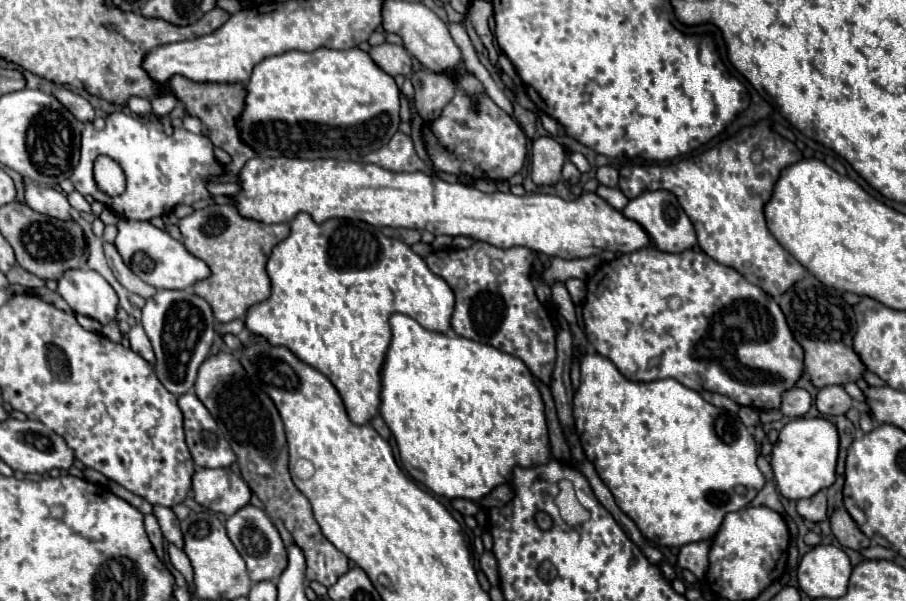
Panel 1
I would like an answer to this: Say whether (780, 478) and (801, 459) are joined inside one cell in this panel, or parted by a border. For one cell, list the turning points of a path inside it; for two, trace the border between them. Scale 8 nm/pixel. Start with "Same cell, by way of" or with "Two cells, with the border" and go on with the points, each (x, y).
Same cell, by way of (782, 480)

